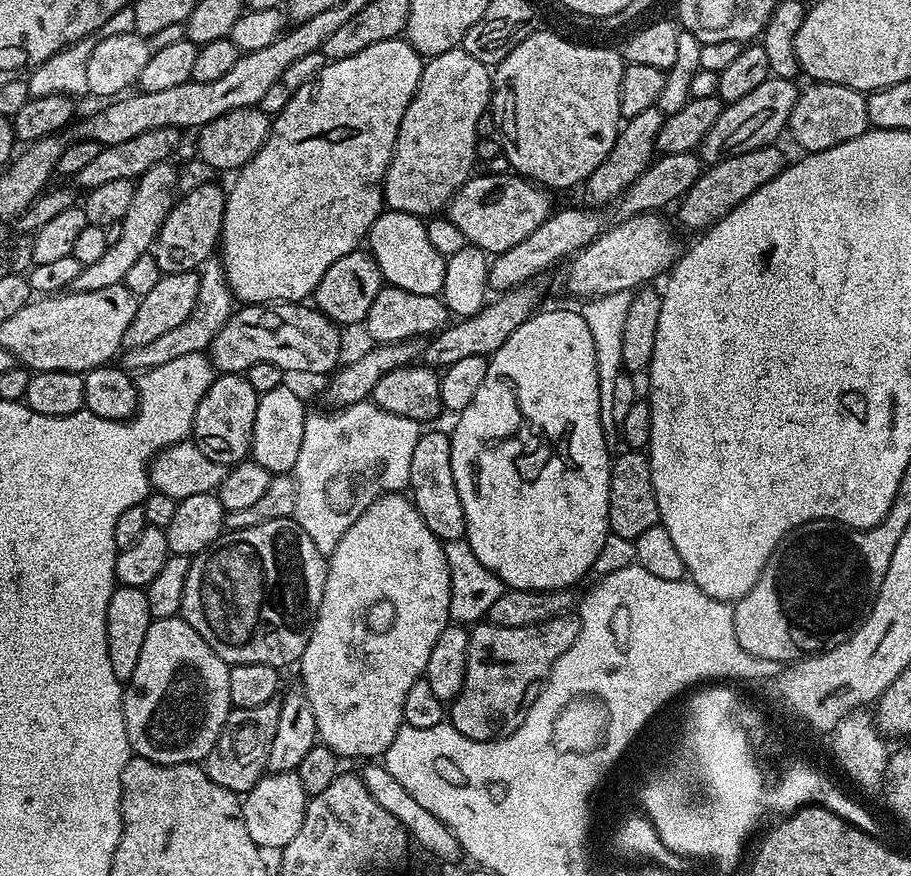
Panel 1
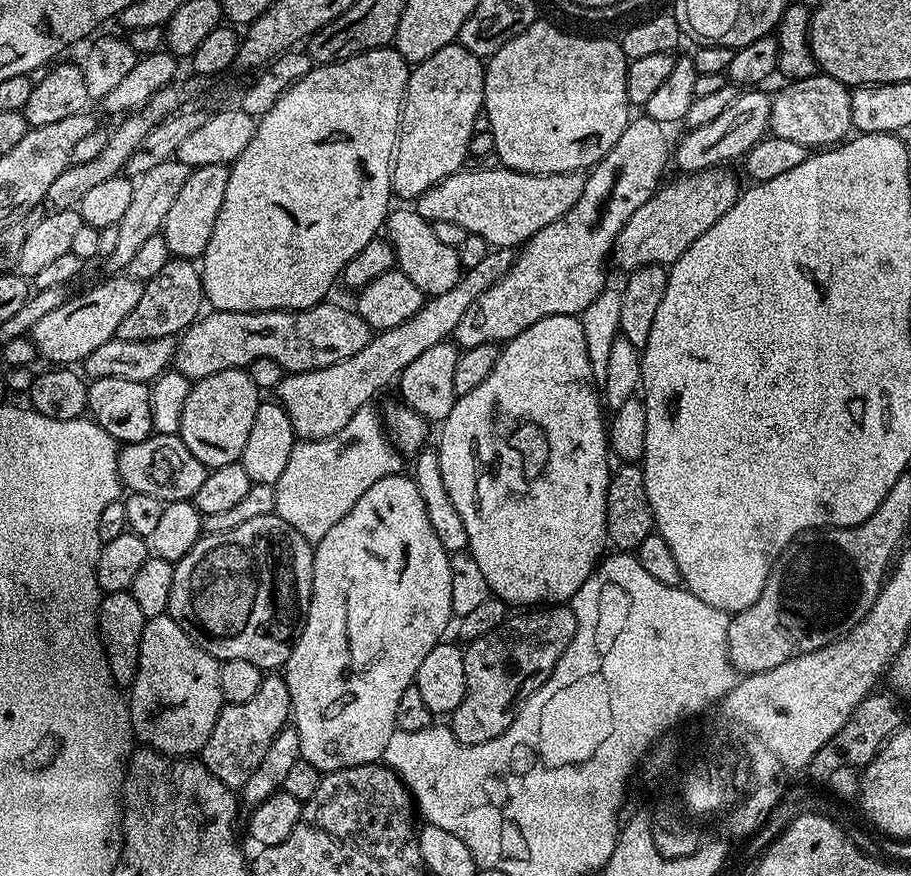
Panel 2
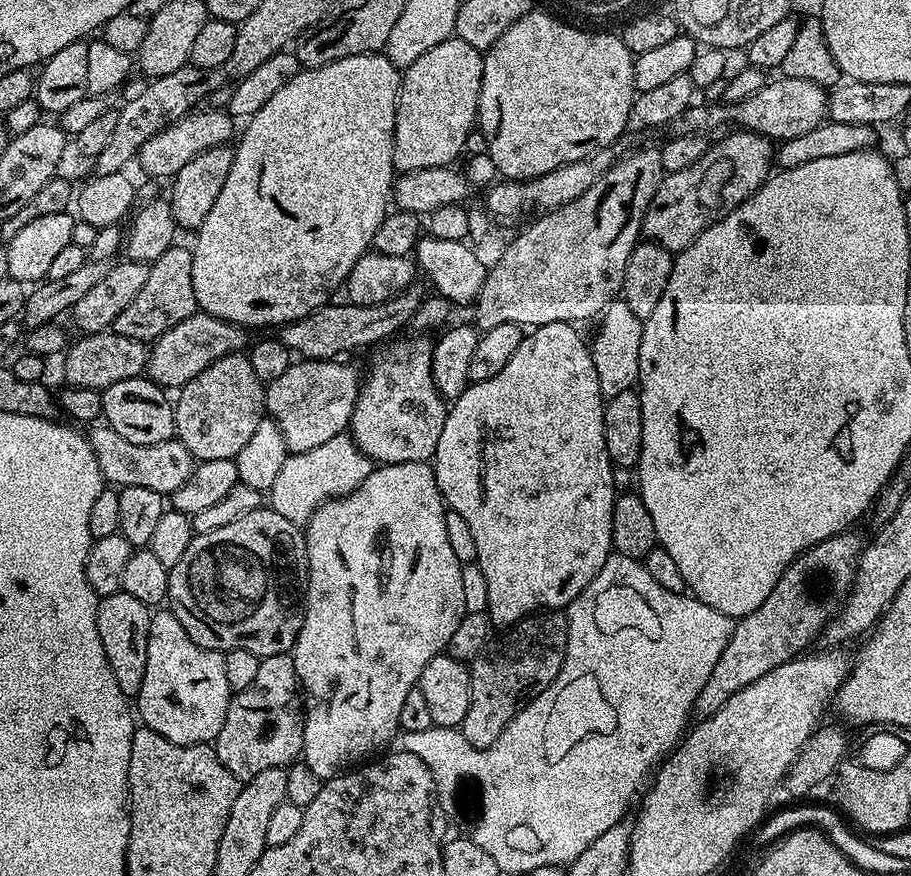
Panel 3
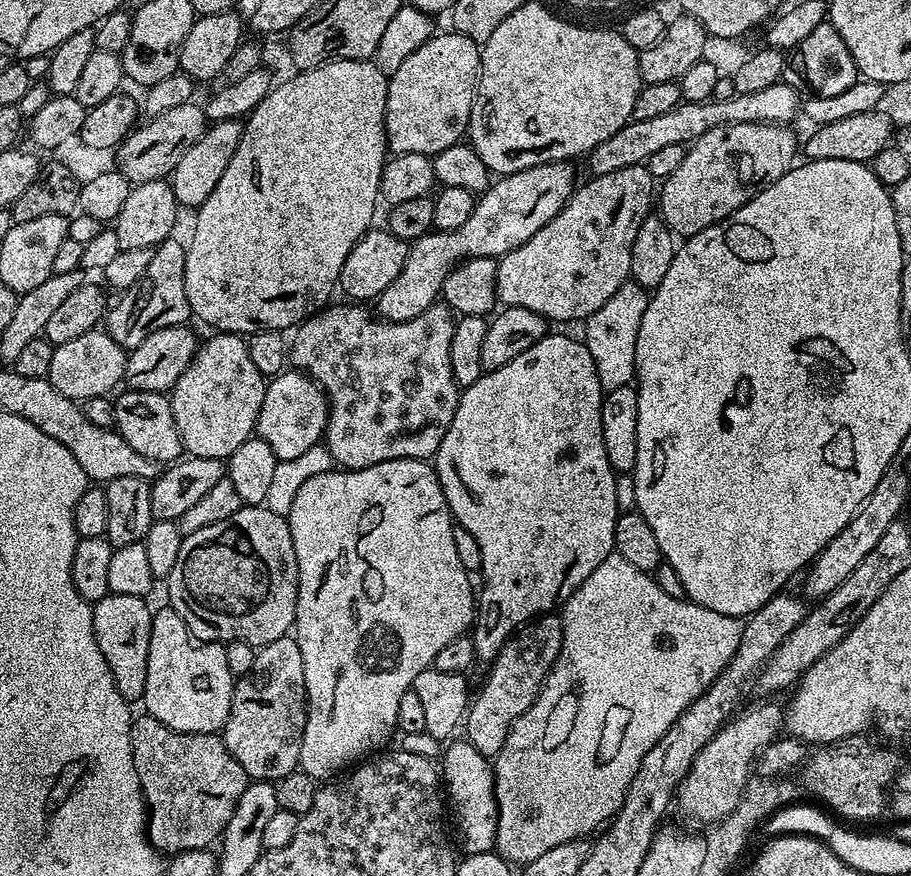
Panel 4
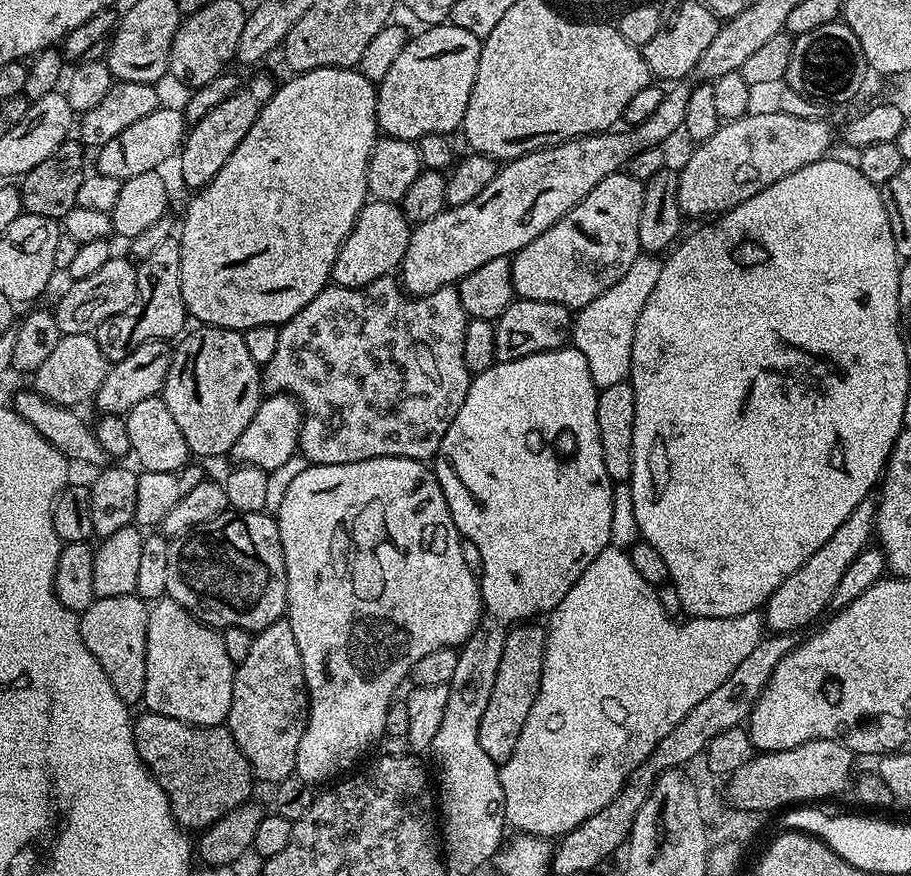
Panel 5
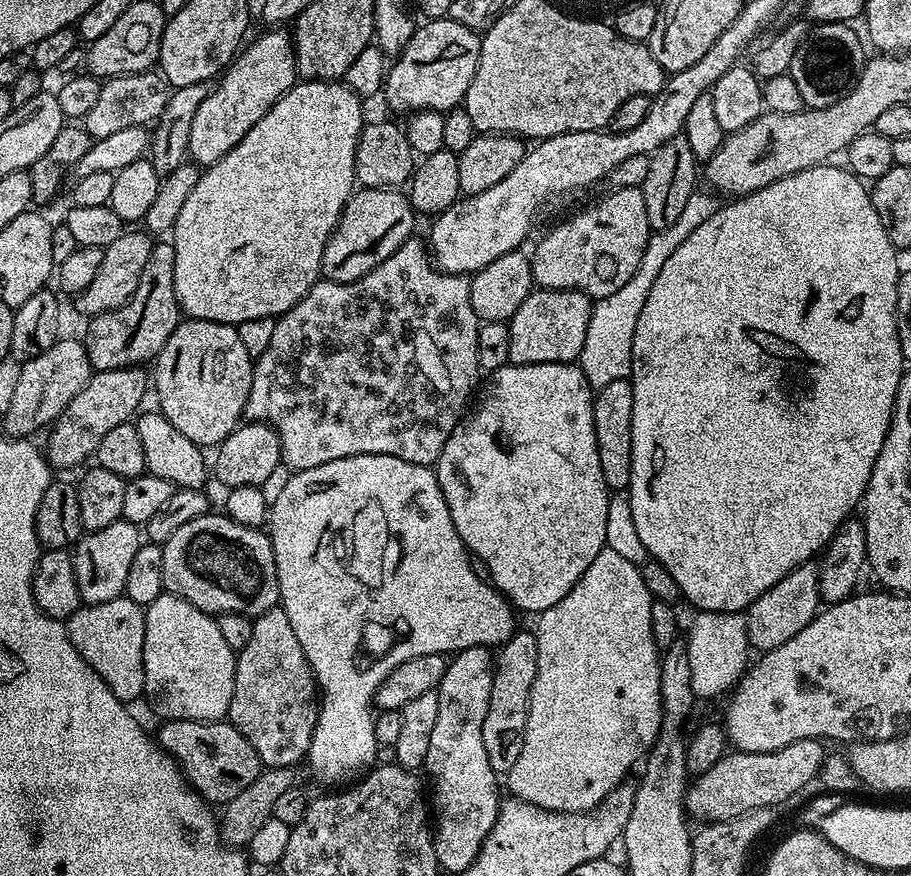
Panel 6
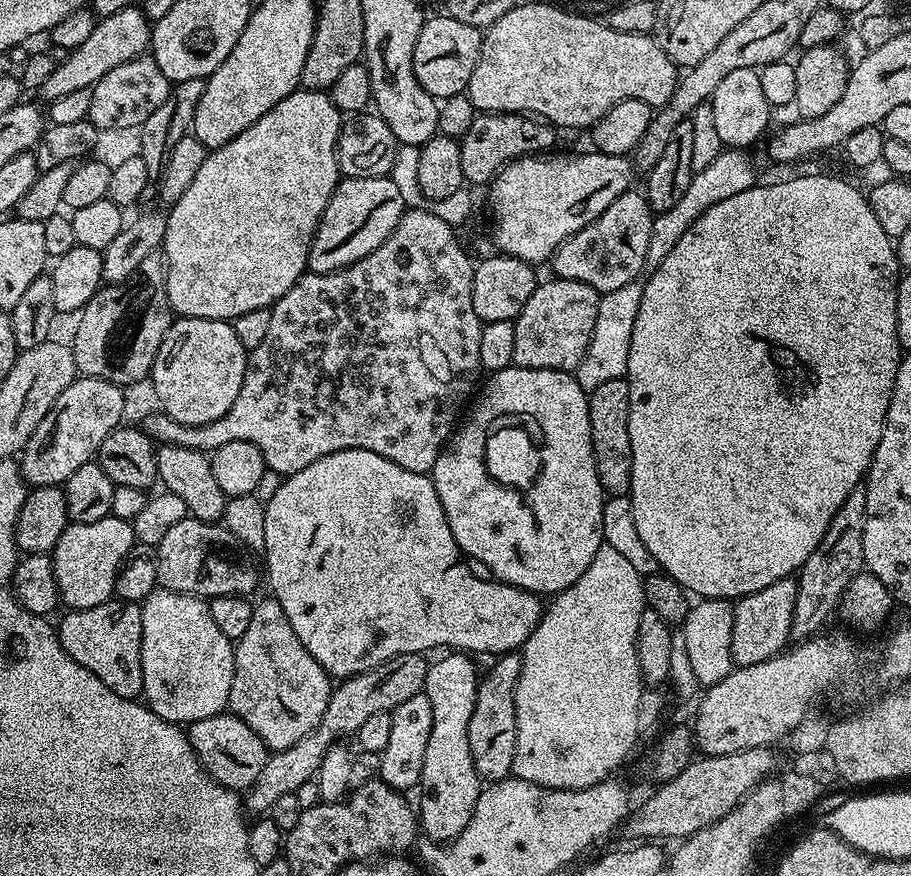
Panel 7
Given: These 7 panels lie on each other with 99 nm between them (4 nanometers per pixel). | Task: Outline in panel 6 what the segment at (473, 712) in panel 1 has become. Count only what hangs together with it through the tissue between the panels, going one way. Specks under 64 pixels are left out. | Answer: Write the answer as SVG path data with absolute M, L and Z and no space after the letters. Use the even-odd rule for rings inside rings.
M532 630L513 632L506 643L499 645L495 653L490 706L486 706L486 719L482 722L482 746L486 746L486 758L490 758L490 766L497 774L508 773L514 762L518 762L518 754L522 754L530 686L534 686L537 666L538 642L535 631Z

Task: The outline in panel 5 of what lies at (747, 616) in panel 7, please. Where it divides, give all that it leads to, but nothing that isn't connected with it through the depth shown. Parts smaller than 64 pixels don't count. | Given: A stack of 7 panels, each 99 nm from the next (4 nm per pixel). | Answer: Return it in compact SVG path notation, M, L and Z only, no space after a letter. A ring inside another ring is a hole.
M869 498L858 502L854 506L854 514L830 534L826 546L818 550L818 554L810 554L810 558L770 594L767 604L762 609L762 615L767 631L772 634L796 634L799 628L804 628L807 624L812 624L816 619L819 621L825 615L824 607L835 601L838 582L842 582L842 574L846 574L846 569L858 554L869 547L876 531L876 505L875 499Z

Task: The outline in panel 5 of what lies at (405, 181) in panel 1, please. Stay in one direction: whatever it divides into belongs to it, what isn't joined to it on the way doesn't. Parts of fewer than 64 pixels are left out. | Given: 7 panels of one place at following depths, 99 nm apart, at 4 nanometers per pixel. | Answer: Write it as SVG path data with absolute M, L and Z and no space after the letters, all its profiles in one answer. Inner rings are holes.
M450 22L425 27L409 39L408 44L394 58L386 78L378 81L376 90L376 127L384 136L418 142L424 135L442 135L447 137L459 129L464 122L466 106L474 90L474 78L478 74L481 37L470 34Z

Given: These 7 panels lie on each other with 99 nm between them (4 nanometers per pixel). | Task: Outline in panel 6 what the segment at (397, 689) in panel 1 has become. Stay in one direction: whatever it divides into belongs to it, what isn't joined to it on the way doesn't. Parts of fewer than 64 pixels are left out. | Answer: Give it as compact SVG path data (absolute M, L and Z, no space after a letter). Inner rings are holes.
M366 454L365 456L351 456L350 458L338 458L334 462L326 462L322 466L314 466L310 470L302 470L301 472L292 472L289 475L285 488L282 494L278 494L278 498L274 498L274 502L270 506L268 519L266 521L266 531L272 538L274 546L274 566L278 570L278 586L280 587L280 602L279 607L283 608L286 618L290 618L290 627L294 630L294 635L298 637L299 644L302 645L302 654L306 654L306 658L312 667L312 676L316 679L318 689L318 711L316 714L316 725L314 726L314 734L312 741L308 747L308 755L306 764L312 767L312 772L324 784L336 784L332 786L348 786L360 779L376 764L376 749L378 747L374 738L374 701L376 699L376 691L378 686L382 686L382 682L392 673L395 668L402 666L402 662L410 662L410 658L418 658L422 654L455 654L473 648L474 646L483 646L483 648L491 649L493 646L499 646L512 636L512 633L517 631L516 624L517 613L514 611L508 600L495 588L489 581L477 578L474 570L470 570L470 562L468 561L469 551L464 547L462 538L458 534L458 530L454 530L454 518L450 518L450 510L446 506L446 498L440 489L440 483L436 477L435 471L427 464L415 464L414 462L406 462L402 458L394 458L386 454Z

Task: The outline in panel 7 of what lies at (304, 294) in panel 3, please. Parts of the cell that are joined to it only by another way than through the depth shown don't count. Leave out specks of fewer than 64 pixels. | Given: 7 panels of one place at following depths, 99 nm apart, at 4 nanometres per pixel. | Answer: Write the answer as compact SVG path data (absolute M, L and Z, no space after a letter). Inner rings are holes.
M297 90L286 98L282 98L278 106L266 110L266 114L262 114L262 118L254 122L254 126L242 130L238 138L226 142L221 148L213 148L209 151L206 162L202 162L198 174L194 174L194 182L190 182L186 194L182 194L182 198L178 198L167 213L168 225L162 245L164 277L166 278L168 305L172 307L177 317L193 316L194 318L231 322L250 310L271 308L278 302L278 298L282 298L282 294L286 294L286 290L290 290L290 286L294 286L294 282L298 282L298 278L304 275L308 267L312 239L318 230L318 222L326 210L326 202L330 202L330 194L334 194L337 184L342 179L340 164L336 161L336 139L340 136L341 123L342 113L334 106L332 97L327 91Z

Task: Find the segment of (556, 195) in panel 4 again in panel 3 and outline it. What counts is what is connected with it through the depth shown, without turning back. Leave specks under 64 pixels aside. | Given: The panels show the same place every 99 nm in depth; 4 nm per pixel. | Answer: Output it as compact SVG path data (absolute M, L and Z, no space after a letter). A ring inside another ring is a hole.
M413 286L401 296L374 306L329 302L306 318L283 325L279 329L278 338L297 357L306 360L331 360L343 357L343 352L352 352L355 348L371 349L381 342L391 341L399 333L396 332L399 328L407 329L411 325L422 299L422 292L418 288Z

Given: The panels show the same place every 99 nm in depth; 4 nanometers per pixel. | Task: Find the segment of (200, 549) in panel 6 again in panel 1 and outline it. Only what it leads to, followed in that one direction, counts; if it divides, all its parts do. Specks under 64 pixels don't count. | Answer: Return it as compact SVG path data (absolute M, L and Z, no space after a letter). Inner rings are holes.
M289 518L286 520L271 520L262 522L258 526L249 528L237 528L235 530L225 531L223 536L219 536L210 547L204 552L199 552L191 557L192 565L190 574L186 574L186 590L182 590L182 606L180 607L180 616L210 645L215 652L222 657L225 664L249 664L250 662L262 662L262 666L274 666L275 668L287 669L287 664L295 665L300 656L306 650L306 642L312 633L312 627L316 621L318 610L322 606L322 594L324 593L324 583L326 582L326 557L320 553L318 546L296 525L296 521Z

